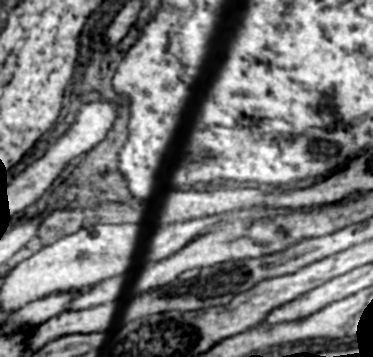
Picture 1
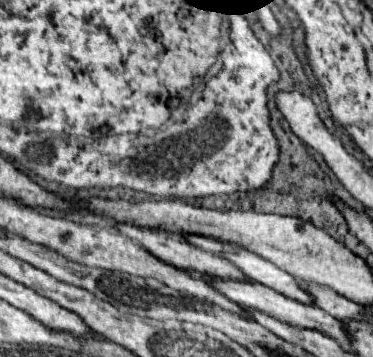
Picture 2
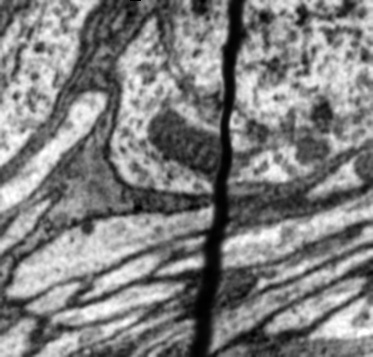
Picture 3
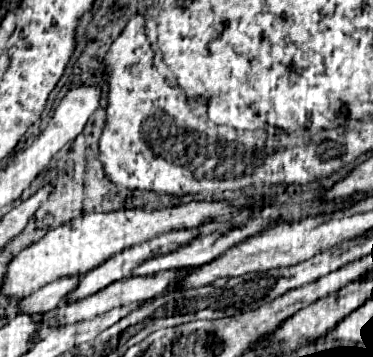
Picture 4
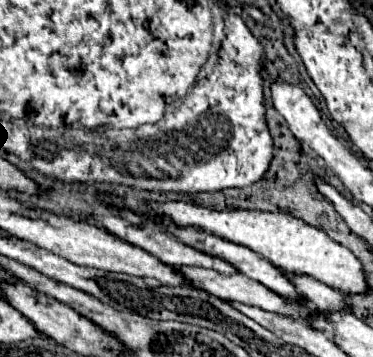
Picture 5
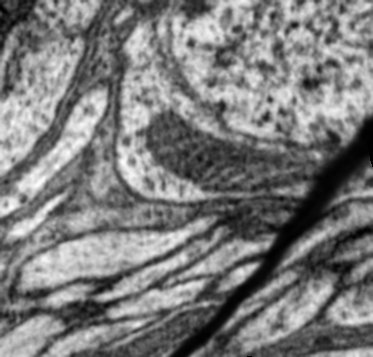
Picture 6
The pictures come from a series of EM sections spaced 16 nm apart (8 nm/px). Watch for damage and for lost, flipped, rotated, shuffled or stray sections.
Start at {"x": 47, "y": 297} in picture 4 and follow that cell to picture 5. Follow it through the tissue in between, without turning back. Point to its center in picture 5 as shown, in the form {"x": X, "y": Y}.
{"x": 326, "y": 300}

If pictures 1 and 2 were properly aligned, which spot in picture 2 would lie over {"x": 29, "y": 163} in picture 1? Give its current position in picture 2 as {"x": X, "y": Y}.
{"x": 358, "y": 158}

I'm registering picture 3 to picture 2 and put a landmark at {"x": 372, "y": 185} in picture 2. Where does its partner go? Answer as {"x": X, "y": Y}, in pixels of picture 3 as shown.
{"x": 10, "y": 186}

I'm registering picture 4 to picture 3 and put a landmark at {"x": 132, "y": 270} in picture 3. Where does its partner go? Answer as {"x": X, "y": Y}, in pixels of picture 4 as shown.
{"x": 113, "y": 269}

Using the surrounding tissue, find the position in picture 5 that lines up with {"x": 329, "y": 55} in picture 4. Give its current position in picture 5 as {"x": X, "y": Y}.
{"x": 43, "y": 55}

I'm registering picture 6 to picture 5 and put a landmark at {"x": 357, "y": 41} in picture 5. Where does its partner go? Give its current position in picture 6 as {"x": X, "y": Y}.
{"x": 21, "y": 46}

